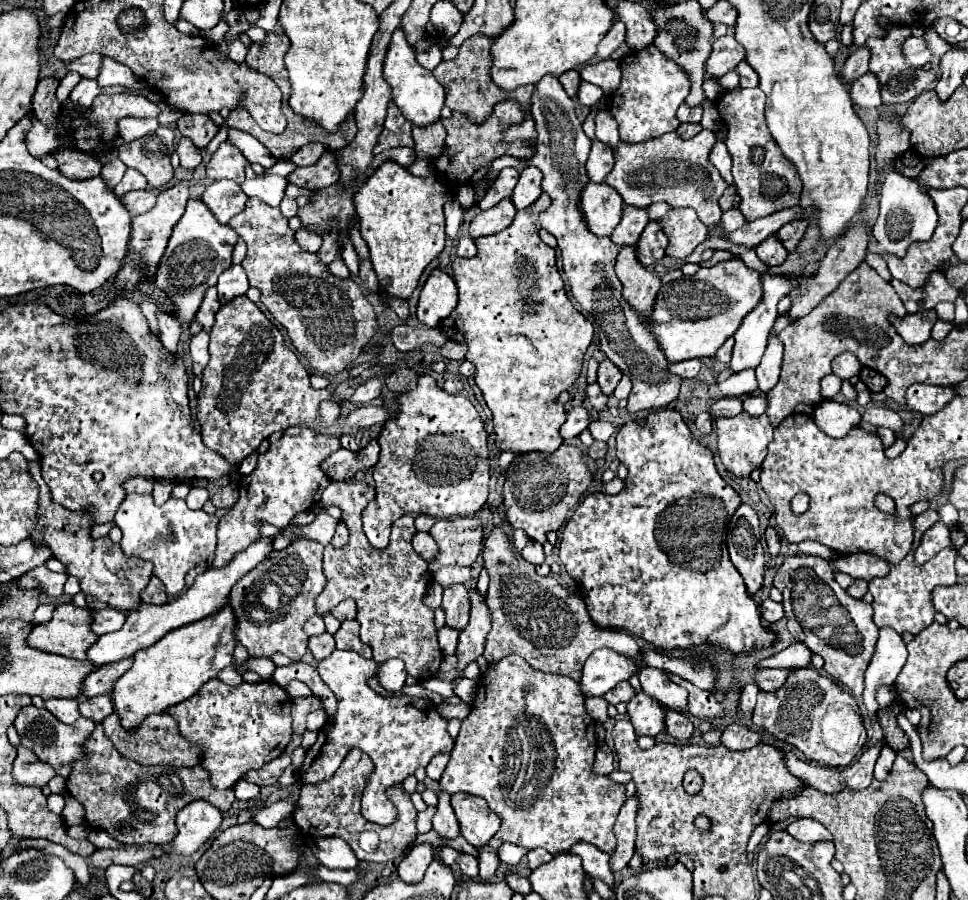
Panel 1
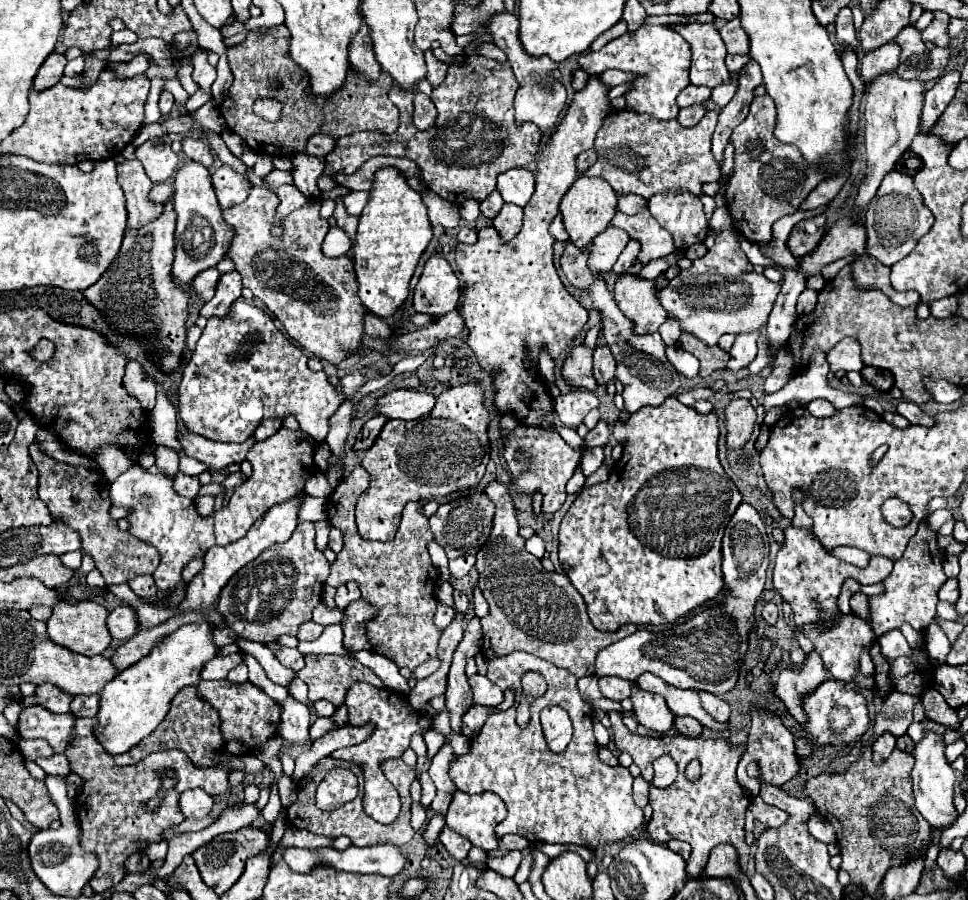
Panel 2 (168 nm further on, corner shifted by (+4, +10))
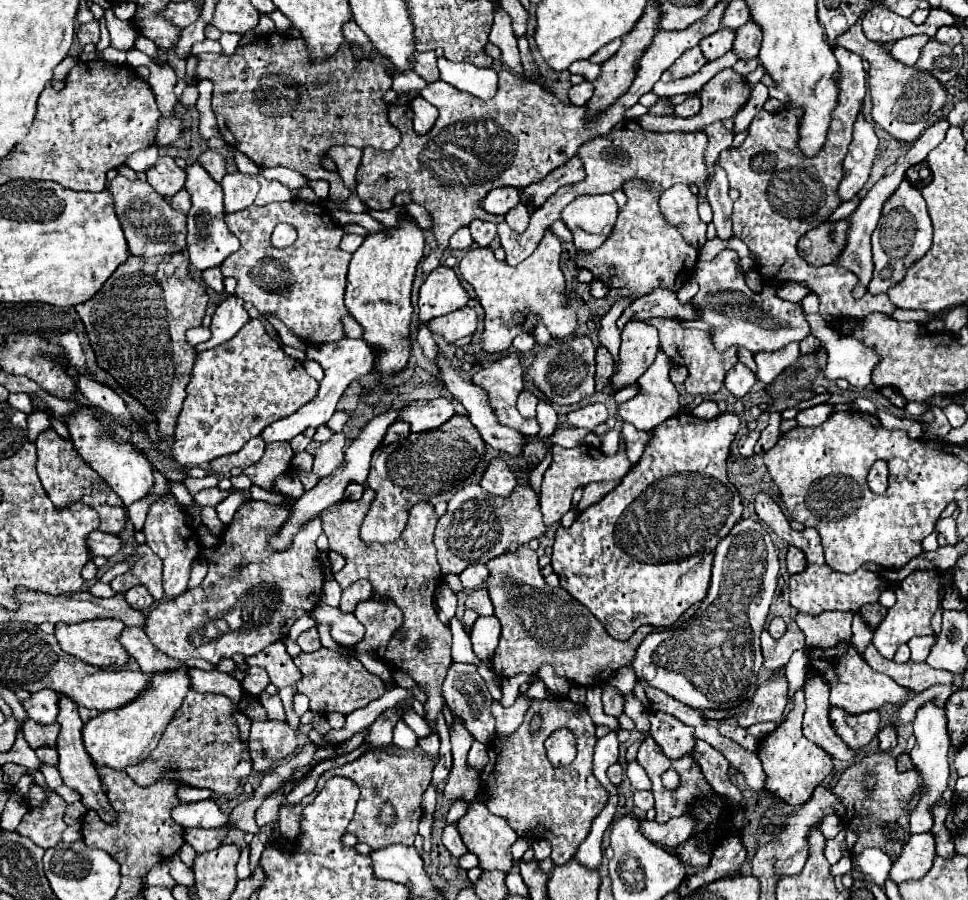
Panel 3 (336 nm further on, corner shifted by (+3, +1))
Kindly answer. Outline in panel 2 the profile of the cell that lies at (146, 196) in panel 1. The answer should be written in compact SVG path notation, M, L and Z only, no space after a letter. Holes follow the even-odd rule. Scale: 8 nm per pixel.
M164 182L164 184L154 184L152 190L148 192L148 198L150 198L150 202L154 202L154 204L164 204L172 194L174 194L172 182Z

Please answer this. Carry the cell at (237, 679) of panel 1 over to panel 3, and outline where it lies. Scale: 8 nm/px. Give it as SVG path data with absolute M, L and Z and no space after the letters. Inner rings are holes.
M251 667L249 671L247 671L247 677L245 677L245 681L243 681L243 689L249 693L249 695L259 695L259 693L263 693L263 689L269 685L271 681L269 681L269 675L267 675L267 671L263 669L263 667Z

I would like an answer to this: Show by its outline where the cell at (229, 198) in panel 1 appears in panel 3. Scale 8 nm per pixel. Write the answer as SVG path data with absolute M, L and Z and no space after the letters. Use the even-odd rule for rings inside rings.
M237 171L225 175L221 187L225 191L225 213L235 213L253 205L255 195L259 191L259 181L253 175Z

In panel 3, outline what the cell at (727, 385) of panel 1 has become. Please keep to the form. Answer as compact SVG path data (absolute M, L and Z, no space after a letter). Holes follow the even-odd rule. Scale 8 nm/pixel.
M791 343L789 347L783 347L783 351L773 351L773 353L757 353L757 379L765 385L769 385L787 365L799 359L799 343Z

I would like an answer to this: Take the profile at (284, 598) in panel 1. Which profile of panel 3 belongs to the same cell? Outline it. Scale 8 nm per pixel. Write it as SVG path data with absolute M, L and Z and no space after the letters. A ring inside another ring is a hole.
M249 501L245 507L241 507L227 525L221 539L227 539L229 543L217 543L215 553L209 557L209 573L205 581L185 591L183 595L161 601L155 609L147 613L147 637L151 643L177 661L187 659L205 659L209 663L219 663L225 657L231 657L233 653L241 655L257 655L267 645L281 641L287 637L289 627L303 617L305 613L313 611L313 607L319 601L321 589L323 589L323 577L321 577L321 559L319 549L315 545L317 537L321 535L321 519L313 517L309 519L293 537L293 543L285 551L269 551L267 549L267 537L275 529L279 529L289 517L289 507L275 507L265 501Z

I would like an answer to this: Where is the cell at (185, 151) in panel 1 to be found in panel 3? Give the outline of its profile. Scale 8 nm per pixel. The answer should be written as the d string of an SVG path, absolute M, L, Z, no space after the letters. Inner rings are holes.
M205 151L201 157L199 157L199 163L205 167L205 171L215 179L215 181L221 181L227 173L227 167L225 167L225 157L219 153L219 151Z

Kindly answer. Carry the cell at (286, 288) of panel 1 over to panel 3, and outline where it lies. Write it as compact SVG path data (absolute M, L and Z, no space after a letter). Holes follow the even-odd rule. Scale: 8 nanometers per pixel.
M285 201L285 203L269 203L265 207L247 207L237 213L225 215L225 223L231 233L241 241L241 249L221 263L225 277L237 279L235 295L243 301L251 301L259 313L273 313L277 315L301 341L305 343L327 343L343 339L343 325L341 317L347 315L347 307L343 303L345 283L347 283L347 267L351 261L351 253L339 249L339 241L343 229L335 225L331 213L319 203L305 203L305 201ZM279 223L289 223L297 229L297 239L287 249L275 249L271 245L271 233Z

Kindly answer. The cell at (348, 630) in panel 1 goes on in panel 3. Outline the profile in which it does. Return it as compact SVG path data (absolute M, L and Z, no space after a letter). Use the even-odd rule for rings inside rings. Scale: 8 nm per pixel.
M367 599L361 601L355 609L355 617L359 623L365 625L365 641L375 643L373 649L377 651L377 657L385 655L387 643L397 627L403 623L403 613L397 609L397 605L391 599Z

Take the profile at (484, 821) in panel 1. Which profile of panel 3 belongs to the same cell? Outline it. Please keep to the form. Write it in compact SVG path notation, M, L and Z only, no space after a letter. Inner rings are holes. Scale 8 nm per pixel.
M473 801L469 811L457 821L457 827L467 849L479 857L479 867L483 871L493 871L493 869L503 871L503 873L511 871L513 857L511 857L509 847L519 839L519 835L509 827L509 823L505 823L505 819L495 817L493 813L489 813L489 809L483 803Z

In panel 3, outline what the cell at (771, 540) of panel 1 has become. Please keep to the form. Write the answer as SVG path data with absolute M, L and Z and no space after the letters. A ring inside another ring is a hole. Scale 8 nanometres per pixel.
M791 547L789 549L789 553L787 553L787 569L789 569L789 573L793 575L793 573L799 573L799 571L803 571L805 569L805 555L799 551L799 549L795 549L795 547Z

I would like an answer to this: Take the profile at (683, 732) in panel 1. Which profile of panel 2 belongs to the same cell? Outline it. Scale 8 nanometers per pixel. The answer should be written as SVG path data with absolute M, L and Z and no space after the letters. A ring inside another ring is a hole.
M676 716L674 718L674 728L684 734L684 736L700 736L702 734L702 724L694 718L688 718L688 716Z

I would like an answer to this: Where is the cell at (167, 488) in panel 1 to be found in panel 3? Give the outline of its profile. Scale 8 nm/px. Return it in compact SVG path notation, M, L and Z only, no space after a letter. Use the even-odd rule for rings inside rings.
M251 319L249 327L243 327L233 339L213 347L211 351L199 353L191 381L187 385L187 397L183 403L183 411L177 421L175 441L173 441L173 459L179 465L207 465L217 457L239 451L249 439L261 435L261 431L295 413L305 403L309 403L317 395L319 383L307 375L301 361L285 355L275 339L265 333L265 327L259 319Z

